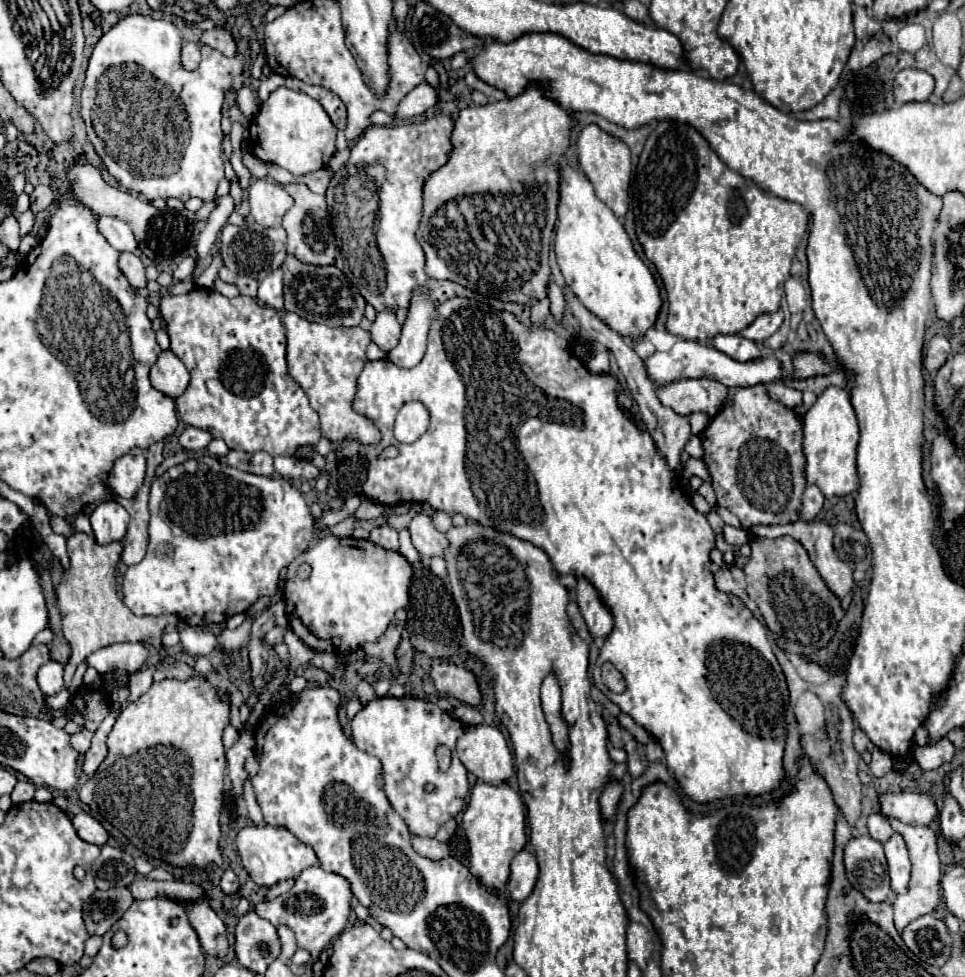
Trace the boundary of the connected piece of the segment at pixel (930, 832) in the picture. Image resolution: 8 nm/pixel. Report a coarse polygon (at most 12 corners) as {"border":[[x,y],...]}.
{"border":[[889,818],[913,862],[899,894],[895,926],[903,930],[937,908],[941,862],[931,826]]}

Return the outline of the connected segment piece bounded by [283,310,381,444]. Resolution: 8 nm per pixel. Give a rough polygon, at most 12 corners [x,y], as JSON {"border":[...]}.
{"border":[[295,312],[289,374],[335,444],[381,436],[351,404],[371,334]]}

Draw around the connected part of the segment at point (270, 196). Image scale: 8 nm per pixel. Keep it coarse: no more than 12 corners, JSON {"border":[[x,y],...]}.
{"border":[[269,178],[251,182],[251,218],[281,226],[293,198]]}

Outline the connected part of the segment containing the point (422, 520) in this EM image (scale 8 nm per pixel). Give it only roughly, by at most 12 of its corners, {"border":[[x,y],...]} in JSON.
{"border":[[425,514],[411,520],[411,538],[429,560],[445,556],[449,542]]}

